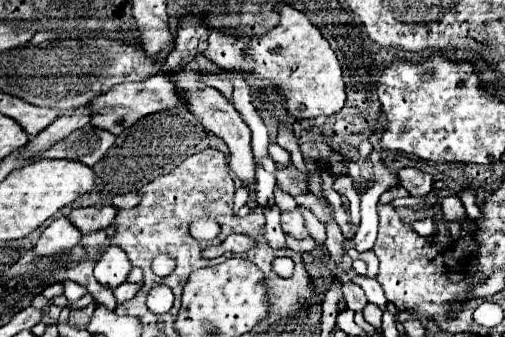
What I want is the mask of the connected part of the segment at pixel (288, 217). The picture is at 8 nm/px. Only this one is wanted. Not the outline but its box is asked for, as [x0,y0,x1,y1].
[281,210,309,238]

